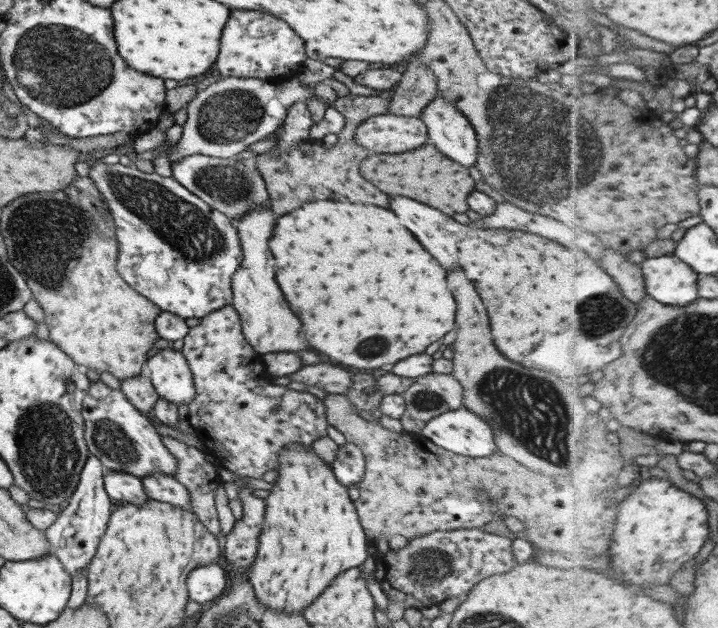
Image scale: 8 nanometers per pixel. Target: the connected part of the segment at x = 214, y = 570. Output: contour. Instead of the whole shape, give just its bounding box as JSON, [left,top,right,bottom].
[186,564,228,605]

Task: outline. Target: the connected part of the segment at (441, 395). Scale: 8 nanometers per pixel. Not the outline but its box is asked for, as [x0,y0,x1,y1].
[401,373,463,425]

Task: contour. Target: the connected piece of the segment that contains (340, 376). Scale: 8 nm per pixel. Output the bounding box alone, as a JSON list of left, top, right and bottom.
[289,364,352,395]

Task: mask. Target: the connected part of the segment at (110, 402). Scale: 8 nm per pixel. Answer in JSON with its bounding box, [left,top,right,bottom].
[81,379,176,479]

